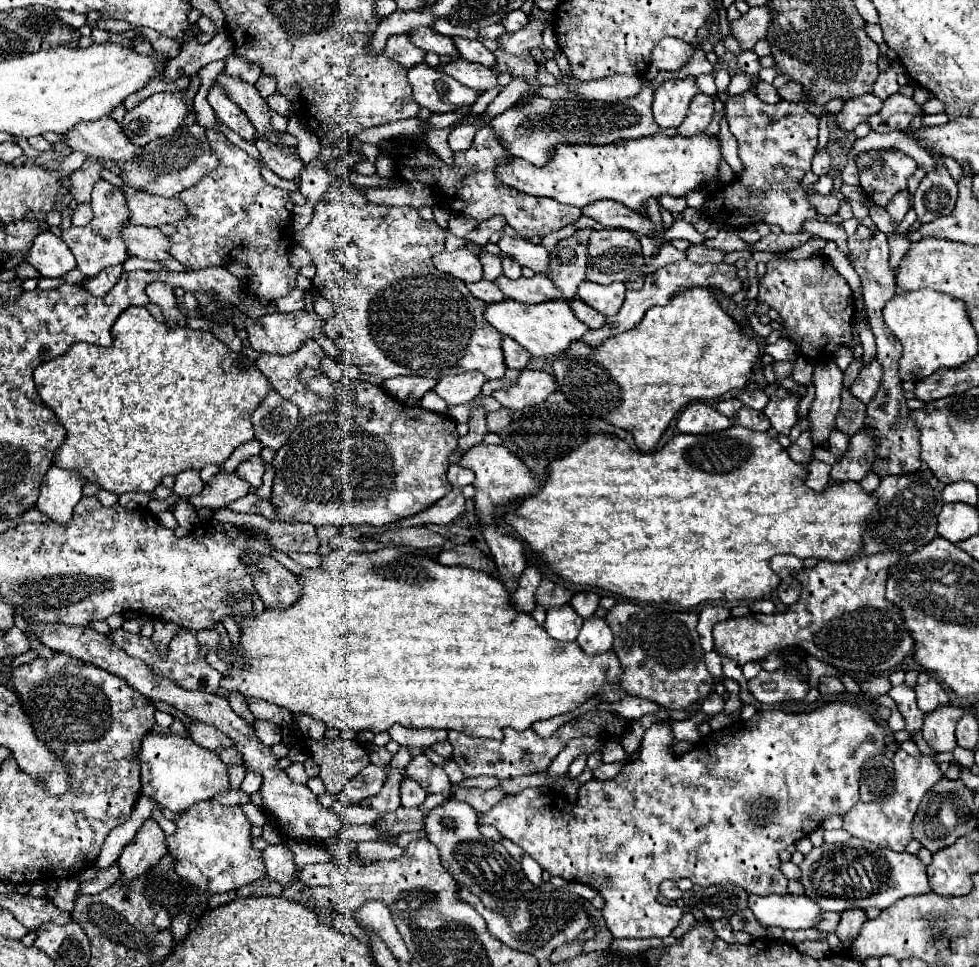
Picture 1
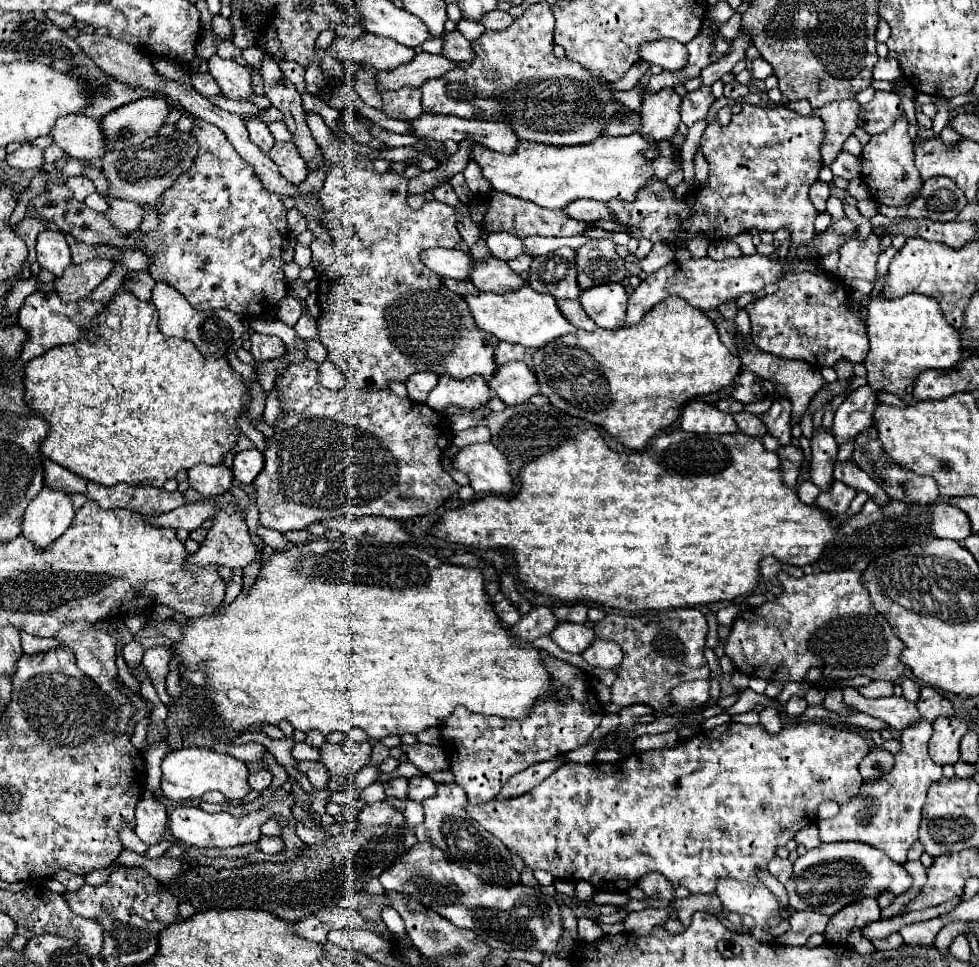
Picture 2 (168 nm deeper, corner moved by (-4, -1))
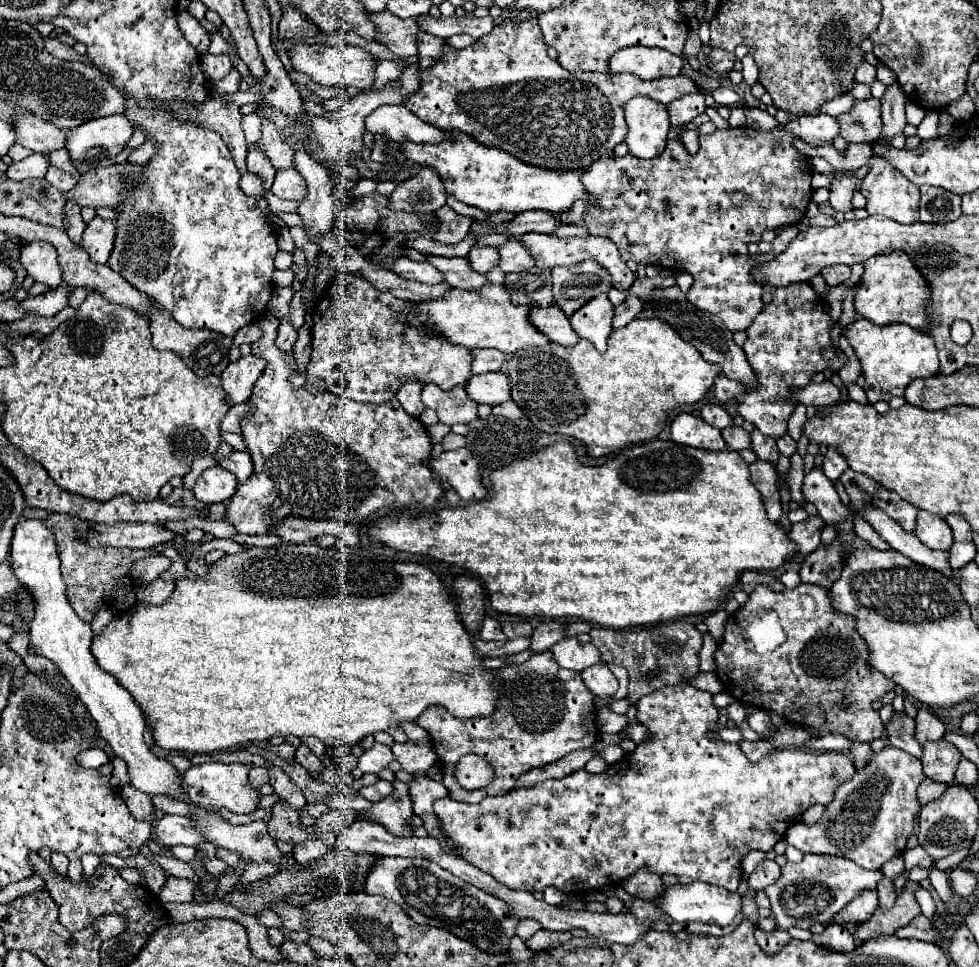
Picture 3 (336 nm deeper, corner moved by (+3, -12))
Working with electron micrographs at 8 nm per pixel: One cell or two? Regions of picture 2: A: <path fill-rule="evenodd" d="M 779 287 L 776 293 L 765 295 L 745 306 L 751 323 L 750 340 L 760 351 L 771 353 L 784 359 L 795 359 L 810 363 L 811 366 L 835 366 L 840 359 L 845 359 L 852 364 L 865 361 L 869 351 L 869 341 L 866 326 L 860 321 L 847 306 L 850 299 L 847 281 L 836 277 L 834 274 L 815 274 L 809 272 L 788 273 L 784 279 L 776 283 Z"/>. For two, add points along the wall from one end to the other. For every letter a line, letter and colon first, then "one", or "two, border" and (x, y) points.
A: one

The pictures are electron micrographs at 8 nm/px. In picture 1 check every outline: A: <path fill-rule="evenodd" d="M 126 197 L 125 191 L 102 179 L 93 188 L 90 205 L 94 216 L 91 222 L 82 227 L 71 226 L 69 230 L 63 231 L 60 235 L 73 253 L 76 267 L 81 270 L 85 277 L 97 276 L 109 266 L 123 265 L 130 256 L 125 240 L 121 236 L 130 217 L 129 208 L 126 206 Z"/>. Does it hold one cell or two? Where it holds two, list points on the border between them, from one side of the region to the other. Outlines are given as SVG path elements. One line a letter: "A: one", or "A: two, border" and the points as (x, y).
A: one

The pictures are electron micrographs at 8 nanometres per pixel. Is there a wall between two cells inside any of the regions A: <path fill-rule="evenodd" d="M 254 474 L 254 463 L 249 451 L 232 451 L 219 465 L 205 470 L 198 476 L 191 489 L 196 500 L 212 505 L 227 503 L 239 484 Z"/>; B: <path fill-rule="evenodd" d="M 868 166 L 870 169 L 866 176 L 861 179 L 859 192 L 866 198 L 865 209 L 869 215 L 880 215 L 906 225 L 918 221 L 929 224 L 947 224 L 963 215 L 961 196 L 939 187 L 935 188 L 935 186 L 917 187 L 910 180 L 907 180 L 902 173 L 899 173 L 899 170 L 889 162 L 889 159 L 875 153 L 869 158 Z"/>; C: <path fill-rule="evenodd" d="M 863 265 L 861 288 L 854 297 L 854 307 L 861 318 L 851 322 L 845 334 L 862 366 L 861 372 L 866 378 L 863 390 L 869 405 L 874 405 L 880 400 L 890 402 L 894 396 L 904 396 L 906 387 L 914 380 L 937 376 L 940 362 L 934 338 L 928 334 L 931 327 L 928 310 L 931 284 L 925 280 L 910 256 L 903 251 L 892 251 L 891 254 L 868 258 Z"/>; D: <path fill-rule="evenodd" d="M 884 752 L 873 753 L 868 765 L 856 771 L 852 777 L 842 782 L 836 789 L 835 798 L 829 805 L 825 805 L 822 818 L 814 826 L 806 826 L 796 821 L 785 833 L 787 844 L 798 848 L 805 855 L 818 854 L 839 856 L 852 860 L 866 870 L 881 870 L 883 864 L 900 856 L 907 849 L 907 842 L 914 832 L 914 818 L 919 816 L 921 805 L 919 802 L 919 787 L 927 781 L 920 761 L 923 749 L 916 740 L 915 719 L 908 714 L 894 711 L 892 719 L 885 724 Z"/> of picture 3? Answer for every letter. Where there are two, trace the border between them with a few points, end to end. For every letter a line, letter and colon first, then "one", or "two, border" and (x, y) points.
A: two, border (218, 465), (222, 465), (227, 469), (234, 476), (238, 484)
B: two, border (919, 187), (918, 204), (919, 220)
C: two, border (861, 317), (867, 317), (877, 325), (903, 322), (927, 333)
D: two, border (886, 746), (899, 747), (919, 759)

